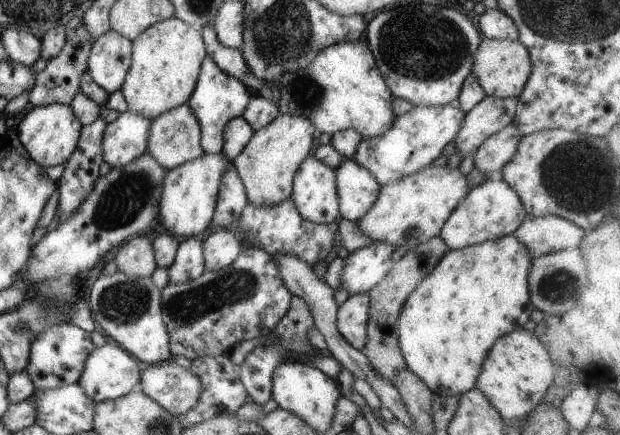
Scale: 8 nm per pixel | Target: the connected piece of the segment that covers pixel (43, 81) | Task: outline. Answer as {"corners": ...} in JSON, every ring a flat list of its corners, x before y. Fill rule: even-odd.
{"corners":[[74,17,64,26,66,43,62,51,46,62,45,69,36,76,34,87,29,91,29,105,32,105,32,108,54,102,70,105,74,96,81,92,80,77,87,70,89,53,95,42,84,25,86,23,82,21,82,17]]}

